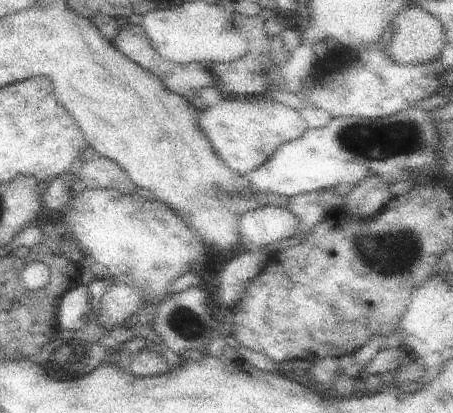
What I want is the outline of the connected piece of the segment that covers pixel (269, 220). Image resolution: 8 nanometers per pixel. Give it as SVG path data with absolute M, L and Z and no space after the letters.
M288 207L260 208L246 212L240 220L248 248L265 248L299 234L300 219Z

